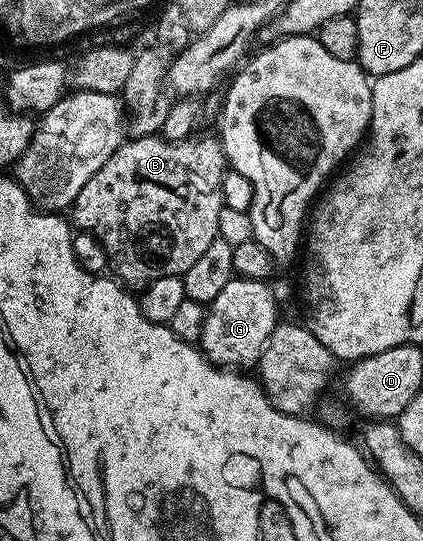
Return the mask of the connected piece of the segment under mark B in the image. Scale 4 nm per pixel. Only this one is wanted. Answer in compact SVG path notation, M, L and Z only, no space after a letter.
M158 134L131 137L76 196L73 225L91 230L102 241L123 287L144 288L160 276L186 274L218 238L226 153L215 135L197 138L170 142Z

